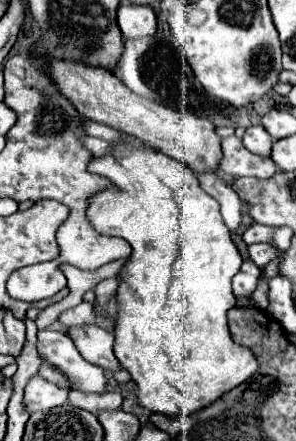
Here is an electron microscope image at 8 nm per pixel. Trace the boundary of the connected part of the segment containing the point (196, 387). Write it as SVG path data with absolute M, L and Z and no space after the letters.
M110 145L110 151L108 155L104 157L94 157L88 165L88 171L94 173L94 175L100 175L100 177L106 177L110 181L110 187L106 187L104 191L100 193L94 193L88 201L88 221L92 225L92 229L100 235L112 235L112 237L122 237L130 243L132 247L132 255L126 259L124 267L120 269L118 277L120 277L120 285L118 285L118 291L116 291L116 301L118 301L118 313L114 317L114 335L116 335L116 341L114 341L114 353L120 361L120 365L130 373L132 381L136 381L138 385L138 401L142 407L154 411L154 413L166 413L166 415L174 415L174 417L186 417L186 415L192 415L194 411L210 405L212 401L216 401L222 393L234 389L236 385L240 385L242 381L246 381L248 377L252 377L256 371L258 371L258 361L254 357L254 353L248 349L248 347L242 347L242 345L236 345L230 337L230 331L228 331L228 321L226 321L226 313L230 307L236 305L236 299L232 295L232 277L238 273L240 265L242 265L242 257L236 249L236 245L232 243L230 239L230 231L226 229L224 221L222 221L222 215L220 215L220 205L218 201L214 201L214 197L210 197L202 187L200 187L200 181L198 177L192 173L190 167L186 167L184 163L180 163L178 159L174 157L168 157L164 155L162 151L150 147L150 145L144 145L144 147L138 147L138 145Z

